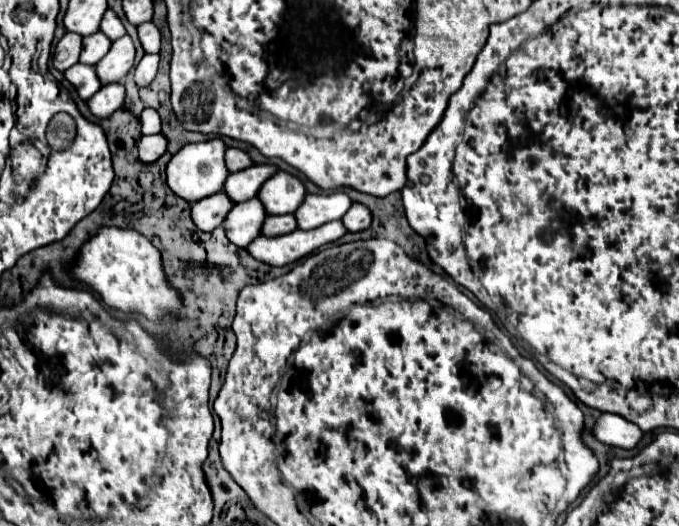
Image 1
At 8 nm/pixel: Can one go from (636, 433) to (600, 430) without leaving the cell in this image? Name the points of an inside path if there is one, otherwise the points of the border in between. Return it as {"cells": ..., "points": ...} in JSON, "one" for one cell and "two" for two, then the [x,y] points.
{"cells":"one","points":[[618,431]]}

